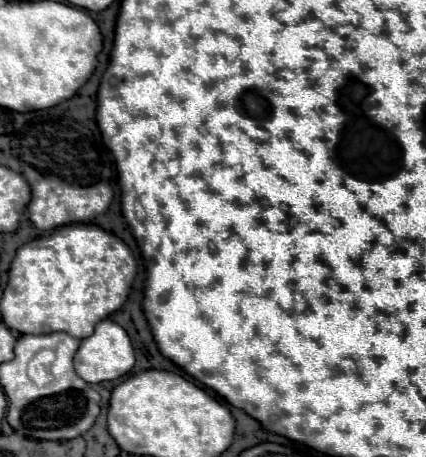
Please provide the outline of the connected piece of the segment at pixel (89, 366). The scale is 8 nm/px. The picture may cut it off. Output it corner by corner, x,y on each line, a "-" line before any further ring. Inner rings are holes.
109,318
101,320
101,324
97,324
93,336
81,340
81,346
75,354
75,370
89,384
117,380
123,374
127,374
133,368
133,364
135,364
135,354
133,354
133,346
131,346
127,332

